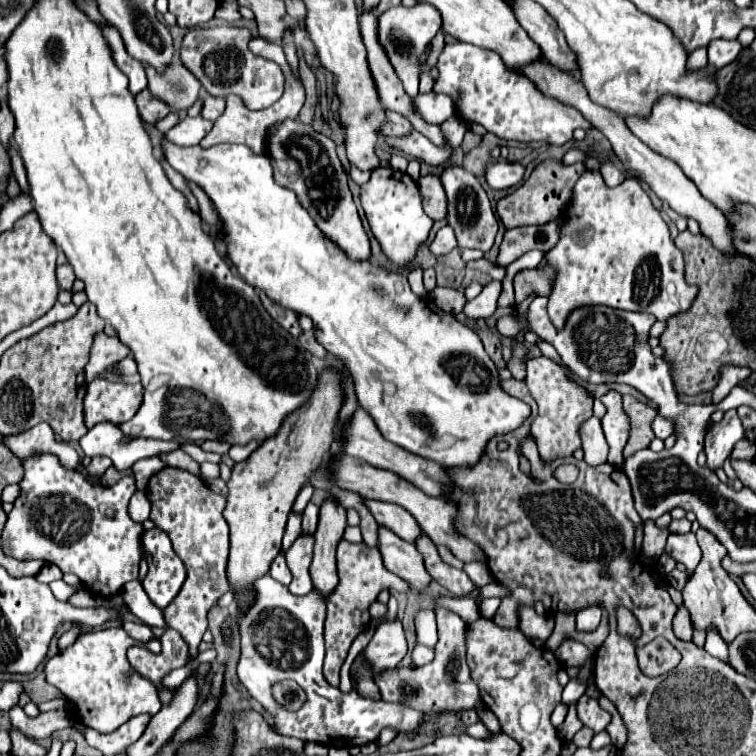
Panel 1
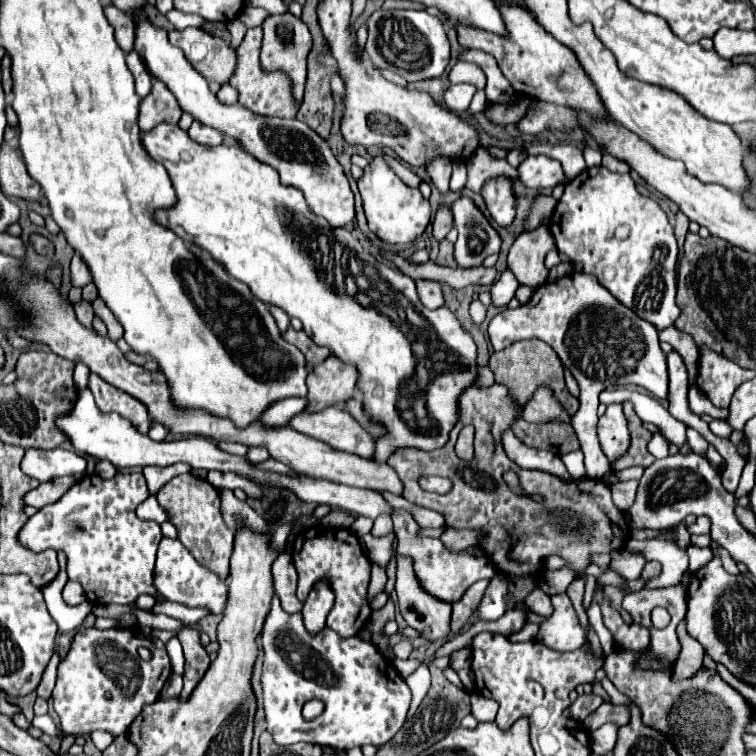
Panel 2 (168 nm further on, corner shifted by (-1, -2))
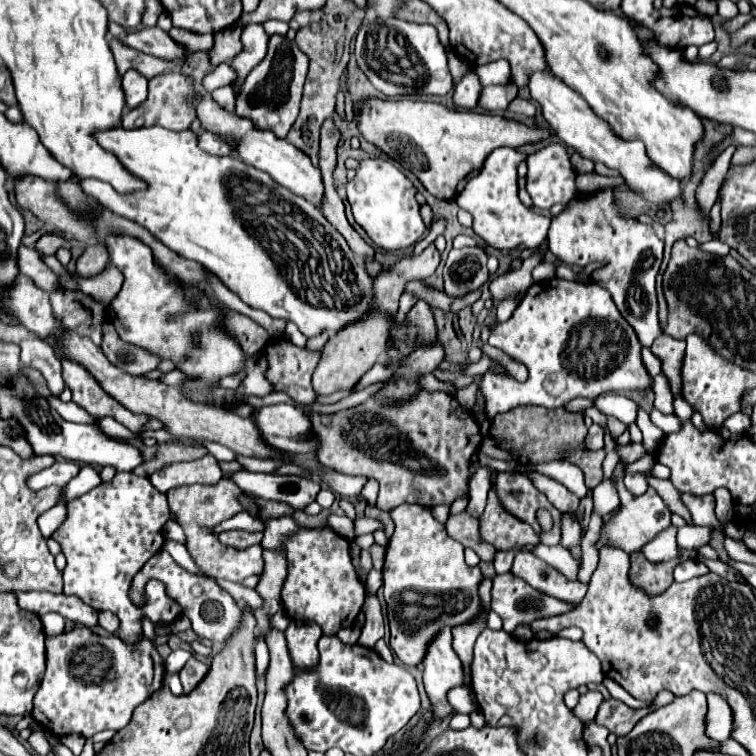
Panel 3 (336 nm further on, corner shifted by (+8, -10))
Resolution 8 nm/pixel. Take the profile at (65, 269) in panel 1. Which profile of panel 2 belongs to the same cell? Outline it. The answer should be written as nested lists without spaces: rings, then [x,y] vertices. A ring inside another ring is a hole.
[[[74,255],[72,263],[70,263],[70,283],[72,283],[72,287],[84,287],[90,281],[92,281],[92,277],[90,277],[88,267],[80,259],[80,255]]]

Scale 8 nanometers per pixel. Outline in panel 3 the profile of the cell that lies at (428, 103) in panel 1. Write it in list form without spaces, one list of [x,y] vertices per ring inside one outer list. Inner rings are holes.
[[[471,67],[467,71],[467,75],[455,85],[453,89],[453,101],[457,107],[461,109],[475,109],[477,103],[479,103],[479,97],[481,97],[481,83],[479,83],[479,77],[475,73],[475,69]]]

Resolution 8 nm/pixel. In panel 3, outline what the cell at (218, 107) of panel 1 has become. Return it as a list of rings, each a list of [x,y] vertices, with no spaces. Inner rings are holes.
[[[231,85],[215,89],[215,91],[211,93],[211,97],[213,97],[213,101],[215,101],[219,107],[223,107],[223,109],[229,111],[229,113],[233,113],[233,89],[231,89]]]

